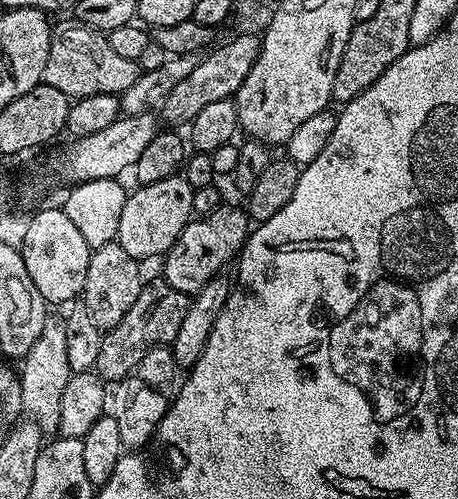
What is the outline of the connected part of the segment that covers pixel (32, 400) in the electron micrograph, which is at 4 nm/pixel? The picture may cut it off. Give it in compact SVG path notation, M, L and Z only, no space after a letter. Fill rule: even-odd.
M49 317L44 322L38 341L30 345L30 353L26 353L19 364L18 374L27 418L36 423L45 436L55 436L60 430L58 409L62 405L62 392L66 389L66 381L70 381L74 374L70 369L70 361L66 358L66 325L63 318Z

